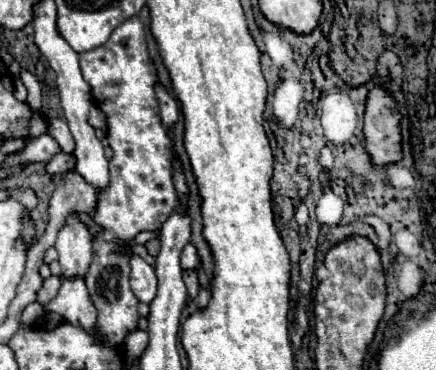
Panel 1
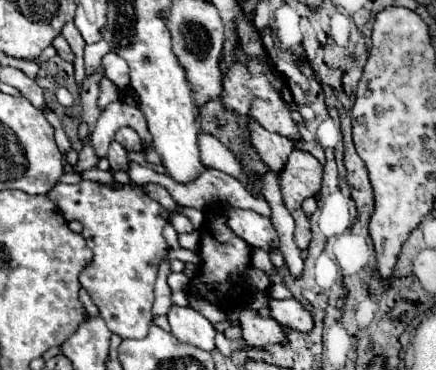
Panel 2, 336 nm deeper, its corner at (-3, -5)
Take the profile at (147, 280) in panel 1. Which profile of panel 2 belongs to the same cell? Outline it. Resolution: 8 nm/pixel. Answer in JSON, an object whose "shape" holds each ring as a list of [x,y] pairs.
{"shape":[[[171,305],[169,313],[167,313],[167,319],[169,319],[169,325],[171,325],[171,333],[179,341],[191,343],[191,345],[201,347],[205,351],[215,349],[215,339],[213,339],[215,337],[215,329],[195,309]]]}

